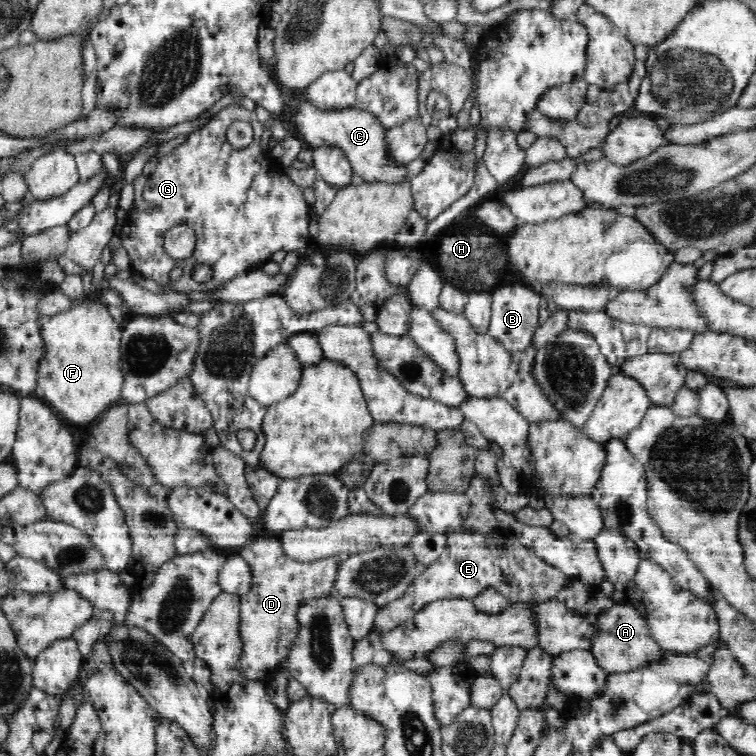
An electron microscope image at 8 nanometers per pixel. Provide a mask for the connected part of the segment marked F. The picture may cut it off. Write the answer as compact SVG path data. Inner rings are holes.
M83 298L80 306L76 306L74 310L60 312L60 314L56 314L56 316L48 318L48 322L44 322L44 324L39 326L39 328L39 334L43 339L44 344L44 354L43 358L39 362L39 370L37 373L38 381L34 396L40 398L48 407L53 407L54 410L58 411L58 414L62 414L62 418L76 426L86 426L86 424L90 423L92 420L98 419L104 411L108 410L108 407L122 403L122 395L120 395L120 391L122 391L124 385L124 374L122 373L121 368L121 334L123 330L120 330L120 326L114 322L114 318L112 318L112 316L110 316L110 312L106 310L106 306L102 306L102 304L100 304L100 300L86 302Z

